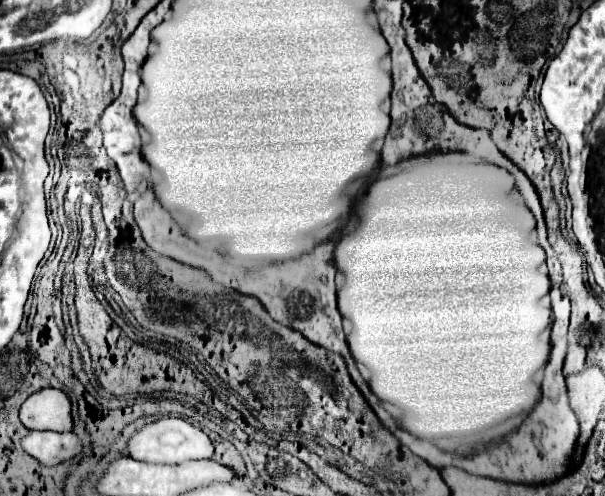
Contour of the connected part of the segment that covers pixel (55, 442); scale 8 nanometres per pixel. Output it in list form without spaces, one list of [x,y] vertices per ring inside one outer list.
[[[30,431],[22,437],[22,449],[44,465],[56,465],[80,453],[80,441],[72,433]]]

